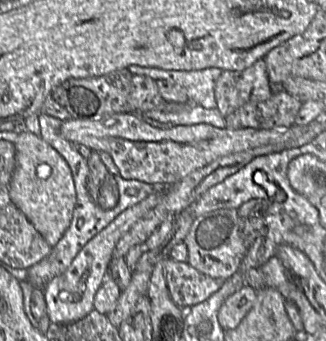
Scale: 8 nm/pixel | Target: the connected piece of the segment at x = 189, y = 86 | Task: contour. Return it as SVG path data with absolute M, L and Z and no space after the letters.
M130 65L127 68L133 74L146 75L154 80L166 79L182 86L190 98L190 103L187 104L199 104L207 109L217 108L215 86L223 72L221 68L206 67L202 69L176 70L140 65Z

